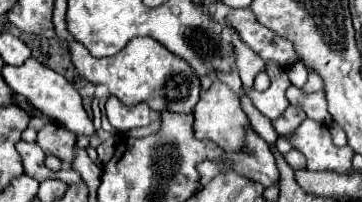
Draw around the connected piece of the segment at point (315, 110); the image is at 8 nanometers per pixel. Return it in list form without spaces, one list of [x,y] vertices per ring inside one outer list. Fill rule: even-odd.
[[[289,86],[287,92],[285,92],[287,100],[291,104],[299,104],[299,108],[303,108],[303,112],[307,114],[307,118],[313,118],[325,126],[331,126],[333,120],[327,112],[327,102],[325,102],[325,96],[323,92],[301,92],[297,86]]]

